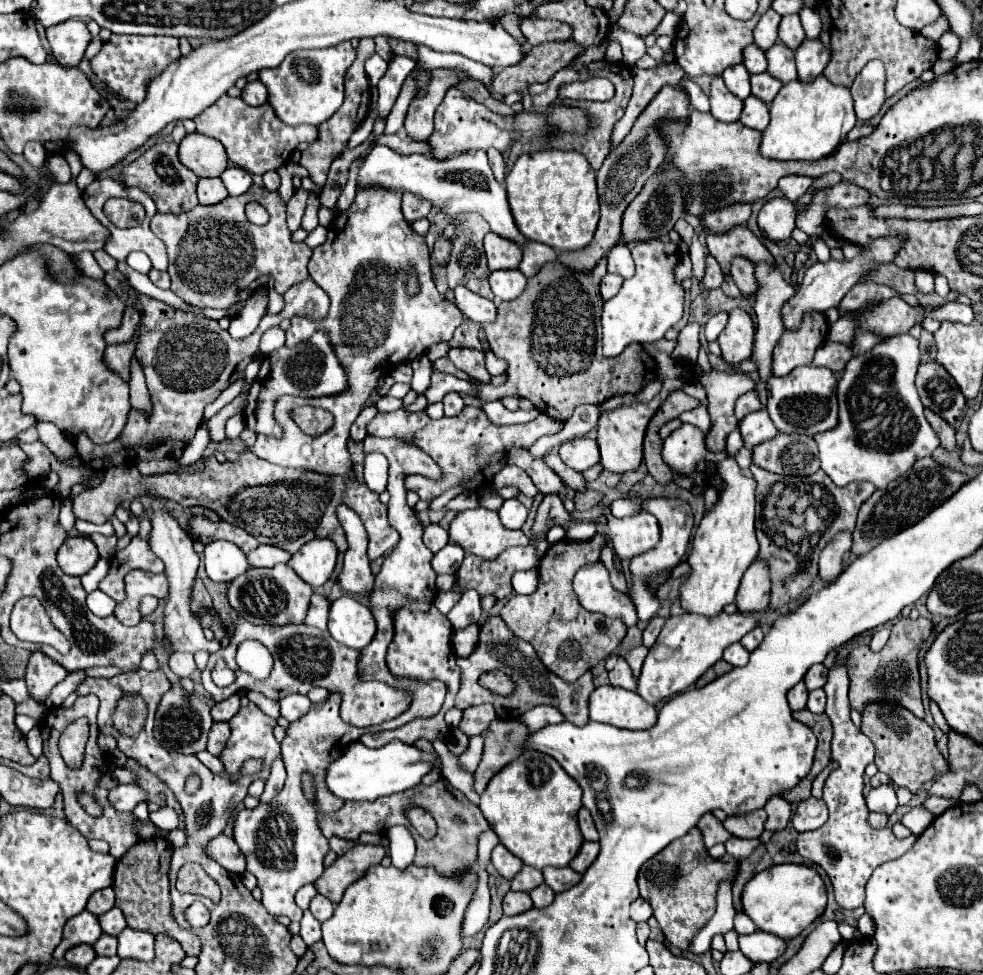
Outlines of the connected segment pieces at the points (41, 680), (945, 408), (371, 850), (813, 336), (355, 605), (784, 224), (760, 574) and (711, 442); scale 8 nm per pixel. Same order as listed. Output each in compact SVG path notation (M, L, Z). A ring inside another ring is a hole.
M41 650L31 652L25 682L27 682L29 696L35 702L43 704L47 700L49 692L53 690L53 686L63 682L65 676L67 676L67 670L61 664L57 664L55 660L45 656Z
M935 360L923 362L919 364L915 386L923 406L955 426L957 418L963 414L965 398L961 396L961 390L949 372Z
M355 844L343 856L339 856L325 872L313 882L315 890L327 896L333 904L339 904L347 886L365 874L373 864L379 864L385 848L379 844Z
M807 312L801 328L785 330L773 350L773 374L785 376L797 366L809 366L815 350L823 344L829 332L827 320L821 312Z
M353 596L337 598L329 610L329 634L355 650L363 650L375 636L375 620L369 606Z
M775 196L767 200L759 212L759 230L767 234L769 240L781 242L787 240L795 228L795 204L785 196Z
M755 558L753 564L743 574L741 586L737 590L737 608L739 612L759 612L769 606L769 592L771 592L771 580L769 580L769 564L761 558Z
M703 372L699 380L709 398L709 414L713 418L713 428L707 436L707 448L713 452L723 452L727 436L739 426L733 414L735 400L755 390L755 382L741 372Z

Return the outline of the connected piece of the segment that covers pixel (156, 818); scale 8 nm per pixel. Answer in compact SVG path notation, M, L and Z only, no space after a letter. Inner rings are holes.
M163 806L161 810L153 812L153 814L151 814L151 820L153 820L155 826L159 826L159 830L163 830L163 832L171 832L171 830L175 830L175 828L179 826L179 816L177 816L177 812L175 812L173 808L169 808L169 806Z

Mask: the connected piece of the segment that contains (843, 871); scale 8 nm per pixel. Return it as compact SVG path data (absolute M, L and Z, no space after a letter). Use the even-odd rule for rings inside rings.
M835 664L829 672L829 680L823 688L827 692L827 710L825 714L829 716L833 724L833 742L831 742L831 758L839 762L837 770L833 770L823 786L823 802L829 808L829 820L811 832L803 832L797 836L797 852L819 864L835 890L837 904L845 910L853 910L863 906L865 900L865 884L871 878L873 870L889 860L895 860L903 856L911 844L917 840L917 836L909 838L895 838L891 828L871 828L867 822L869 810L865 806L865 796L863 796L863 772L867 764L873 762L875 748L871 740L851 722L849 716L849 676L847 668Z

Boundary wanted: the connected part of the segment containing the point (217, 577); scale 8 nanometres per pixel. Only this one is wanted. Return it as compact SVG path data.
M217 540L207 544L203 552L203 564L207 576L213 582L223 582L223 584L231 584L237 576L245 574L251 568L245 552L241 552L233 542L227 540Z

